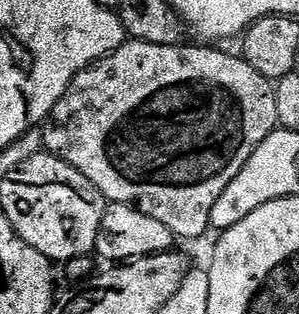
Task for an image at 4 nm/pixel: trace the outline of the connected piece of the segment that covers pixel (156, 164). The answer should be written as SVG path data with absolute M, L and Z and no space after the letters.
M128 40L123 43L121 48L114 50L109 56L105 56L99 62L85 67L61 96L49 112L49 116L42 123L43 146L42 149L49 154L56 154L61 160L65 160L81 176L85 176L89 181L102 192L104 199L108 203L120 202L126 206L135 206L145 216L153 216L153 220L161 220L165 228L169 228L175 234L176 239L199 238L203 233L211 230L211 213L213 204L217 204L217 196L233 184L233 176L245 168L245 160L253 156L257 144L265 140L279 126L279 117L277 116L277 100L275 99L275 88L272 79L261 76L257 68L253 68L238 53L226 54L211 44L199 44L203 46L186 46L180 44L177 46L162 46L161 44L145 44Z

